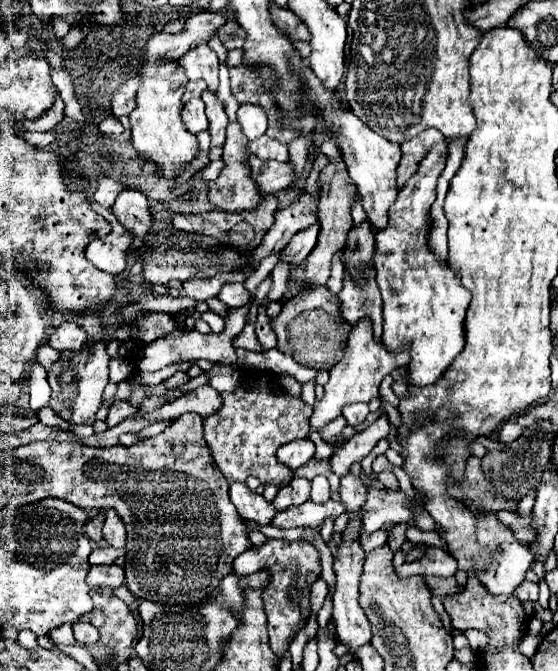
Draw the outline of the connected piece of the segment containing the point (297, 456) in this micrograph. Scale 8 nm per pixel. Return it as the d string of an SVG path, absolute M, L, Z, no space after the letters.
M309 438L303 440L293 440L289 444L285 444L283 448L279 448L277 458L279 462L287 464L289 468L299 468L303 464L307 464L311 458L315 456L315 444Z

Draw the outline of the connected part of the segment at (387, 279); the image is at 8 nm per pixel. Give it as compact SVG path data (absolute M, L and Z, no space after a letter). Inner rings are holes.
M447 140L435 144L419 164L415 176L399 190L395 204L389 208L387 228L375 234L375 270L377 284L383 294L383 344L389 352L409 348L411 382L417 386L437 382L445 368L465 346L463 320L471 300L471 292L459 284L459 276L451 272L447 260L435 256L429 248L431 206L435 202L437 178L447 160Z

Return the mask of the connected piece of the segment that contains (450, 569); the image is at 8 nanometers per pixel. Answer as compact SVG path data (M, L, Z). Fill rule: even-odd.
M429 546L425 558L411 562L411 564L401 564L397 568L399 576L413 576L413 574L423 574L423 576L455 576L457 564L453 558L447 558L447 552L443 548Z

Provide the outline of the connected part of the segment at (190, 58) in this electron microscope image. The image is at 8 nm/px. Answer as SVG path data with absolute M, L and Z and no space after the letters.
M203 44L203 46L189 50L183 58L179 58L179 64L183 64L188 80L203 79L207 82L209 90L217 90L219 60L217 60L217 54L209 46Z

